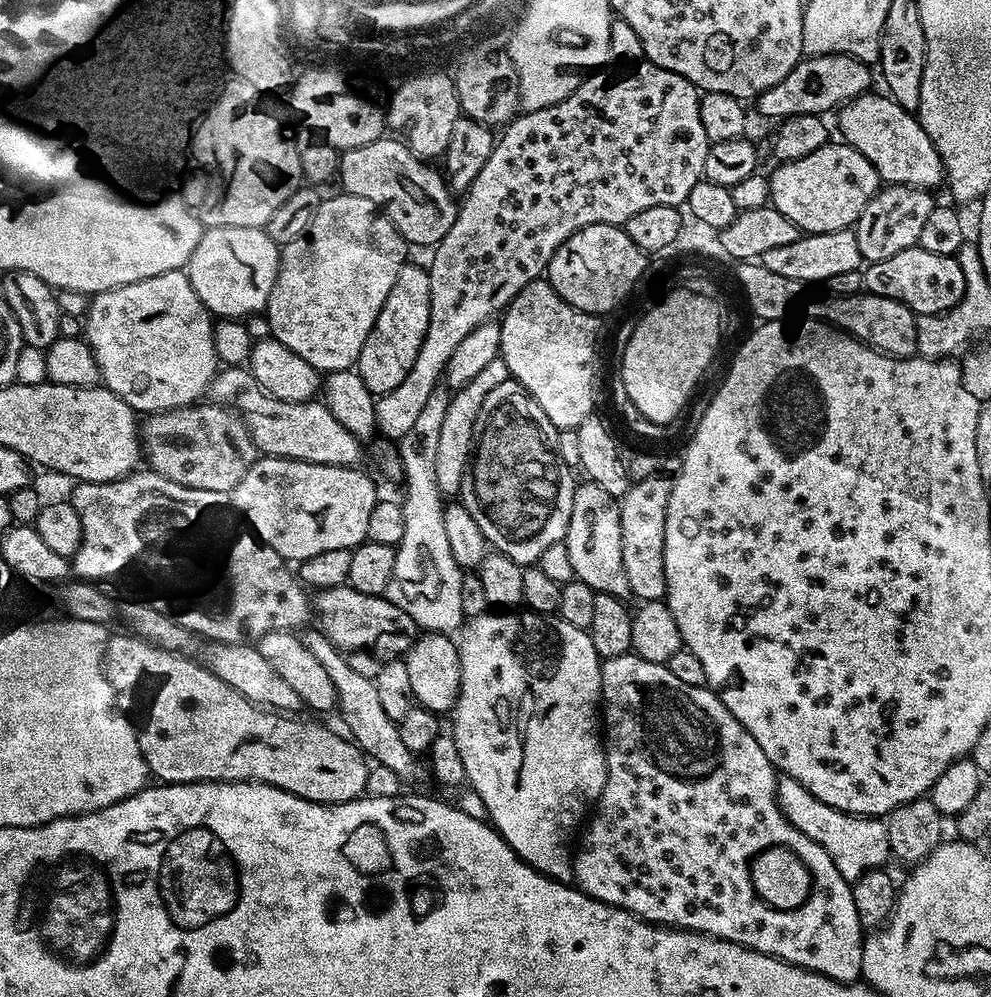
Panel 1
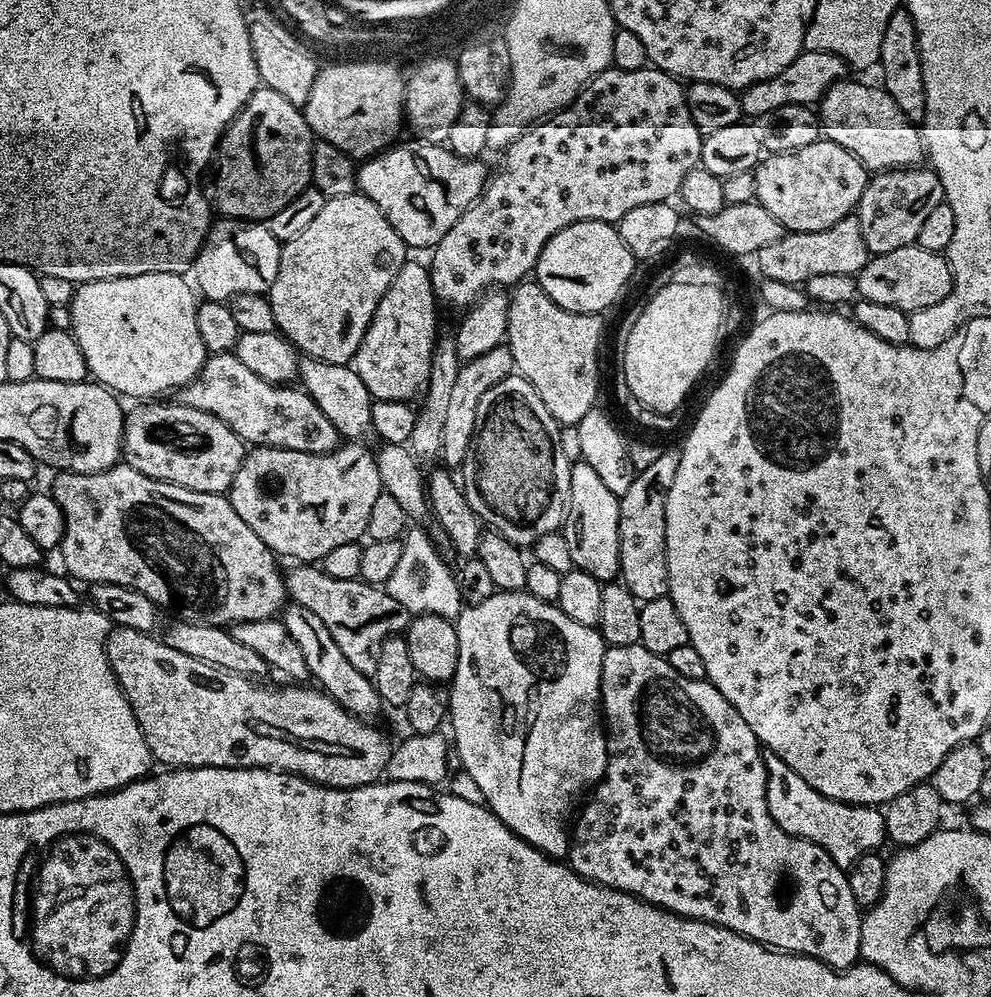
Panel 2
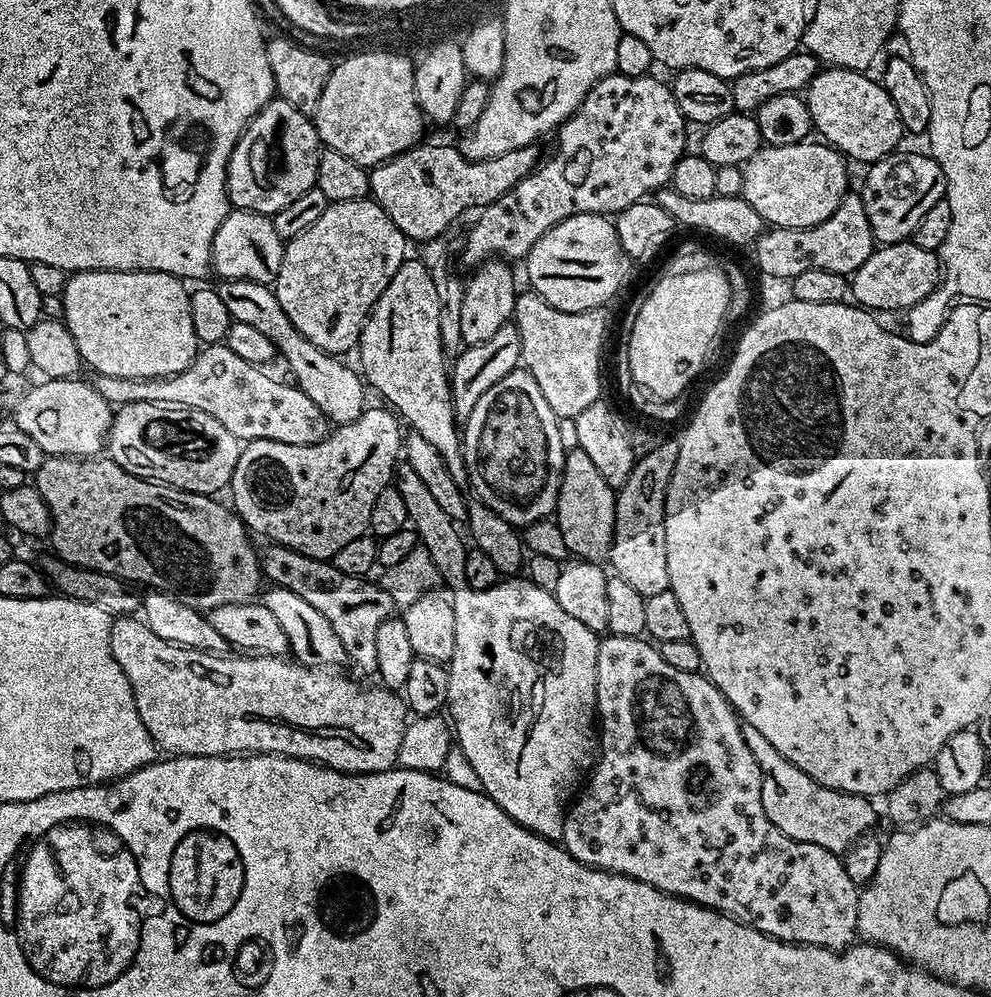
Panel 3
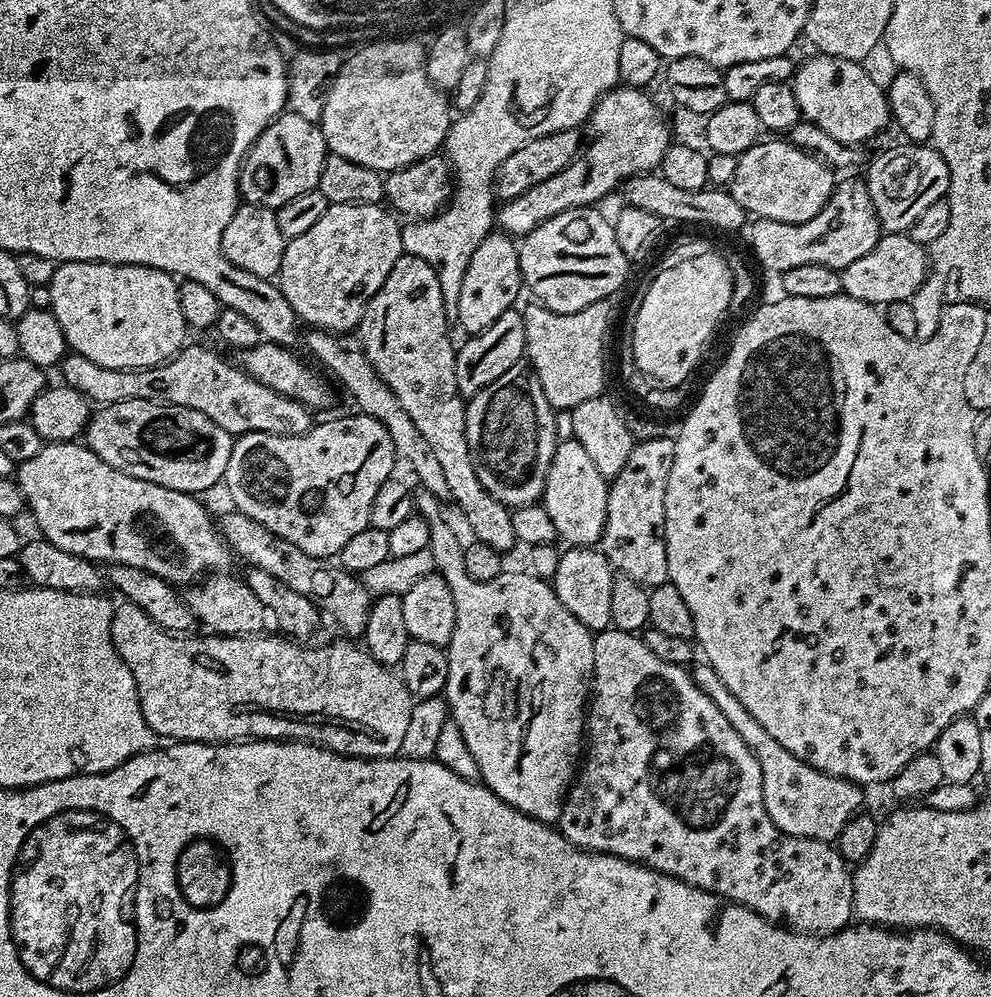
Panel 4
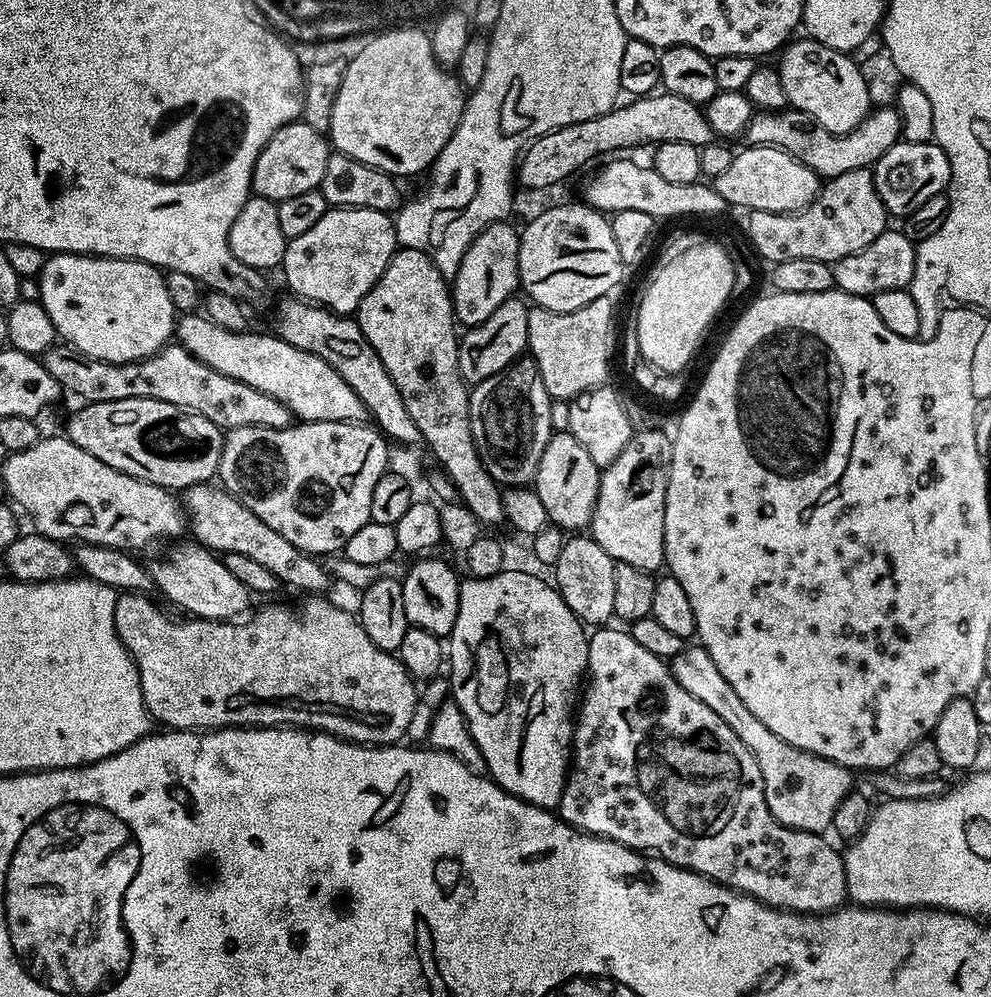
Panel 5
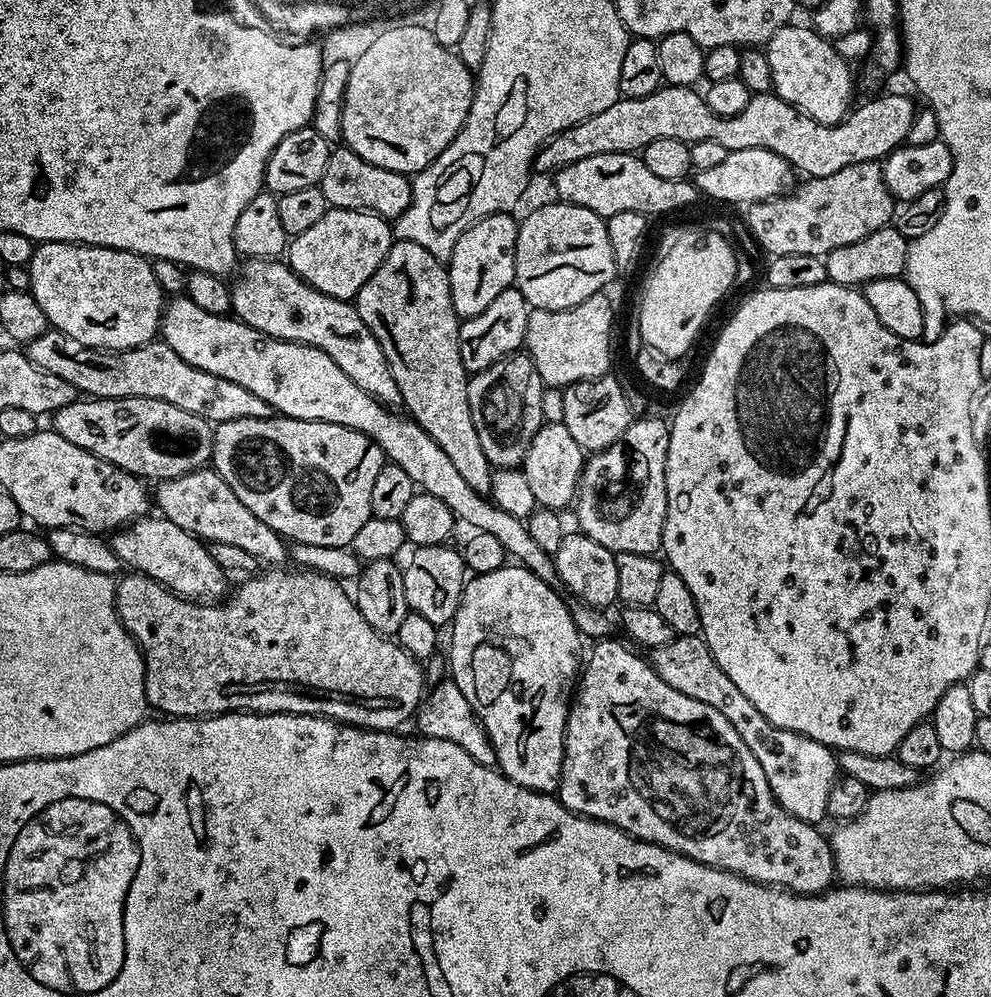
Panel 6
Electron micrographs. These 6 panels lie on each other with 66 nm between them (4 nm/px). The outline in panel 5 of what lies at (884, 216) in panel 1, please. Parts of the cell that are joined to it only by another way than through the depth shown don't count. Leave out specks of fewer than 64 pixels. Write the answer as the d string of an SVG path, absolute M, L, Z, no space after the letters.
M906 142L890 146L886 154L882 154L880 161L874 165L872 173L878 198L882 198L882 206L888 211L889 217L906 218L922 202L941 195L952 182L952 171L946 154L936 143Z

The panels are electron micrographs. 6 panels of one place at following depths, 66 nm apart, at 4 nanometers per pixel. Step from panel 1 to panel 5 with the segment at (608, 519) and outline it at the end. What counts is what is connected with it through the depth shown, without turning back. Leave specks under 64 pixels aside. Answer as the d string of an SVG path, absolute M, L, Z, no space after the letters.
M557 432L552 435L550 442L546 442L546 450L542 450L542 462L538 462L534 490L538 494L542 506L546 506L546 514L555 527L561 530L569 530L568 528L574 528L570 530L584 530L591 525L592 511L600 489L600 474L601 469L596 467L594 458L590 458L590 454L586 454L582 442L578 442L578 438L574 438L571 432Z

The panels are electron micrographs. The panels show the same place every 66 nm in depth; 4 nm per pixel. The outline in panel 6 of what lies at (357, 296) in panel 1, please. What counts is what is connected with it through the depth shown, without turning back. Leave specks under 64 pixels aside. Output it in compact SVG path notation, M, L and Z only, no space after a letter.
M329 207L326 214L310 230L291 237L286 249L286 262L304 279L314 290L322 290L330 298L338 298L349 302L355 301L358 290L366 286L370 274L382 266L382 258L394 243L394 228L383 216L376 216L372 212L362 212L358 208Z

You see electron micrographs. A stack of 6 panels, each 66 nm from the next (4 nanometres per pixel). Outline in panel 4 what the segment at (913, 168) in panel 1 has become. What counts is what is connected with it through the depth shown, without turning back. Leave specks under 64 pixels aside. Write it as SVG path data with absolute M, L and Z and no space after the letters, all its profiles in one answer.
M812 54L801 68L799 65L795 69L790 81L801 117L843 144L864 146L867 140L874 139L884 127L889 127L888 97L882 84L864 67L855 60Z

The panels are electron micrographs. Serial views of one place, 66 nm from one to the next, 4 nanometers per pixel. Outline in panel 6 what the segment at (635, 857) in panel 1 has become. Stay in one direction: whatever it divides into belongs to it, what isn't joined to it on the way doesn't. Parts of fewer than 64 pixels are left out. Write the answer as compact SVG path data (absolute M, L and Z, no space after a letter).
M604 638L593 643L596 645L592 648L592 657L589 660L587 657L582 668L582 687L575 693L574 703L568 709L568 721L564 735L564 757L558 789L558 798L564 803L566 810L578 812L592 820L613 824L631 834L634 840L645 840L671 852L681 852L682 855L689 856L690 859L700 864L733 872L735 876L741 876L744 880L752 880L756 884L771 884L774 888L783 888L802 896L814 896L817 892L827 892L833 887L837 874L829 837L823 836L817 825L802 822L794 818L794 814L782 810L782 806L770 790L770 782L766 782L766 774L762 774L762 766L758 758L754 758L750 746L742 742L738 730L734 730L732 723L722 718L722 714L718 714L714 706L706 706L706 702L698 702L674 690L674 686L662 682L660 675L652 669L651 663L645 657L643 660L639 656L641 655L639 651L633 650L623 639L620 639L621 641L612 639Z

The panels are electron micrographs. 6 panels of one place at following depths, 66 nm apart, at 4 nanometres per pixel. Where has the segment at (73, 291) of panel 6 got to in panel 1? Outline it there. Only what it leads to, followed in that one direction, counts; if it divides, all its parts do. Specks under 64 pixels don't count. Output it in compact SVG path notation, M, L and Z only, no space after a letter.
M183 271L158 274L142 282L130 282L126 286L97 292L88 301L88 311L83 321L86 343L92 347L94 358L100 367L103 387L118 394L118 398L127 402L137 414L187 408L195 405L203 397L200 396L203 392L205 395L209 391L218 371L213 327L213 317L198 294L194 294L194 286L190 286Z

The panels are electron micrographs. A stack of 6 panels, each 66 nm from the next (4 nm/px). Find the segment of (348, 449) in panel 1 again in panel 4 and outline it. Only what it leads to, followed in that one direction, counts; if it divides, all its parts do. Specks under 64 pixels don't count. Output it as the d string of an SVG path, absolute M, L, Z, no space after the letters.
M185 346L165 364L149 368L107 368L90 362L90 358L75 354L65 355L58 365L64 375L63 383L78 390L93 405L103 406L127 400L153 400L159 404L186 406L206 414L222 430L234 438L247 432L297 436L306 434L314 423L313 413L302 402L286 394L278 394L270 386L258 382L239 363L227 360L220 352L208 348Z

